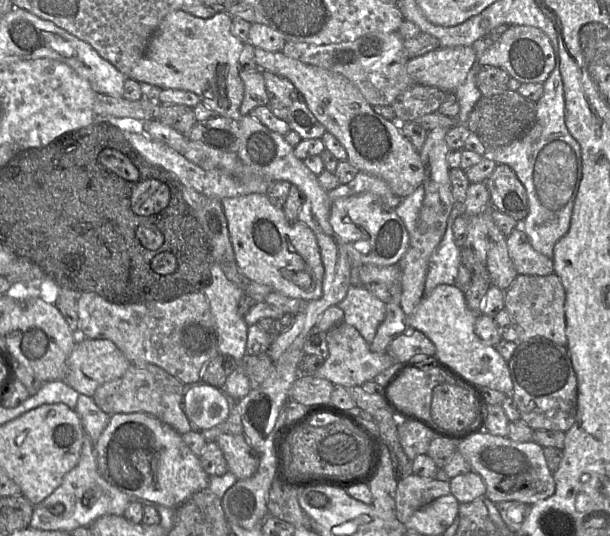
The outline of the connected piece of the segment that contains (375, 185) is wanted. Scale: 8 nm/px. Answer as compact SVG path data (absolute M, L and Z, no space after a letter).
M358 172L358 174L348 183L340 184L335 189L328 192L330 202L341 198L362 193L370 192L376 194L392 209L395 209L403 198L395 195L385 181L370 175L366 172Z

